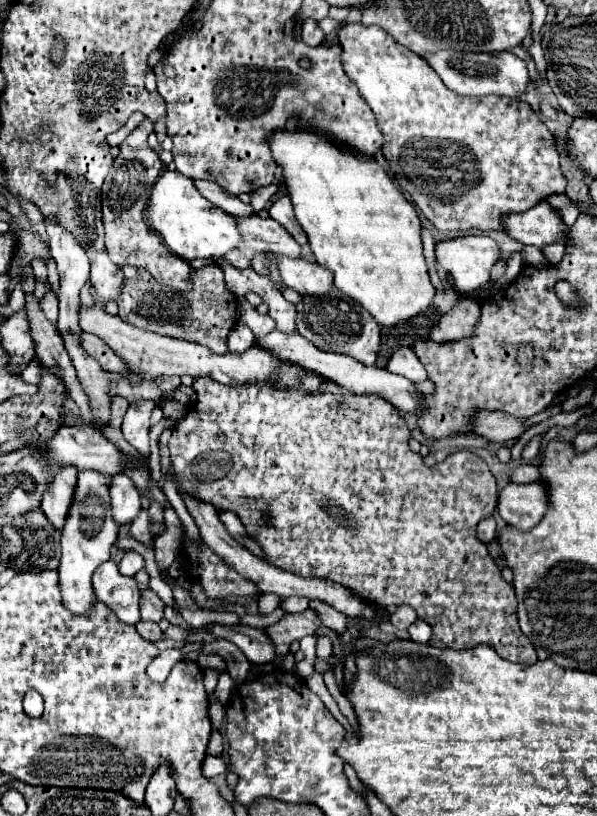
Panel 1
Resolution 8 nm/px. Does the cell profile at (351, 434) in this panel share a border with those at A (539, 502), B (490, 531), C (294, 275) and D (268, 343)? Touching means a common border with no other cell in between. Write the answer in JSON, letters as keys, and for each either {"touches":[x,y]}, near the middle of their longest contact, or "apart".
{"A":{"touches":[496,500]},"B":{"touches":[476,527]},"C":"apart","D":{"touches":[365,393]}}

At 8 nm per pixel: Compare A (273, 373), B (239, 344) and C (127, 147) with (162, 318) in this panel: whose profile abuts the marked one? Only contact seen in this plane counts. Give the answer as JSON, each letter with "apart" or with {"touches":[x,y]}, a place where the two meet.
{"A":{"touches":[171,336]},"B":{"touches":[228,335]},"C":{"touches":[166,285]}}

